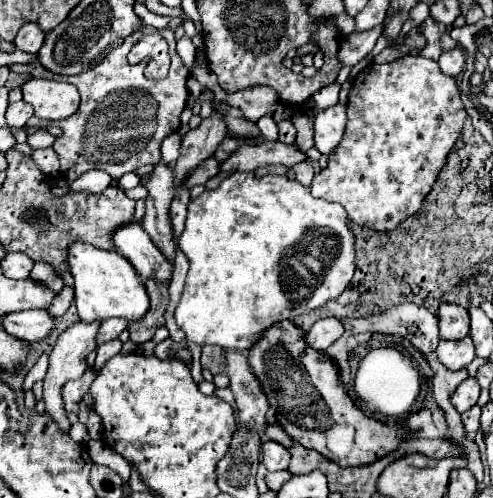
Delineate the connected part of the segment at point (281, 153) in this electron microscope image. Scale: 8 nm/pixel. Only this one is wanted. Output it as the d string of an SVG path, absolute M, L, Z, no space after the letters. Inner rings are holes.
M264 141L260 145L244 143L226 161L220 163L220 173L256 171L258 167L266 167L266 165L292 167L294 163L300 163L304 159L306 159L304 153L300 153L292 145L286 145L280 141L274 141L274 143Z

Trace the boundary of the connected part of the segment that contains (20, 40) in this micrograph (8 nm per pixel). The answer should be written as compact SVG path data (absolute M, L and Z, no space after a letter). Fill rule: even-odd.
M26 23L26 25L18 31L18 35L16 35L16 39L14 39L16 49L26 51L26 53L38 53L38 49L40 49L42 43L44 43L44 33L42 33L40 27L34 25L34 23Z

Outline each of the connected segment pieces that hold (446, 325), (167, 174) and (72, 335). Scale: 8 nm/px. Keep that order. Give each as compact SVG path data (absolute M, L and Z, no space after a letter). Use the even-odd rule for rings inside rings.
M442 303L438 307L440 339L464 339L470 331L468 311L456 303Z
M160 161L150 173L146 215L138 223L150 235L154 245L158 245L158 249L166 253L170 261L172 261L174 245L172 245L172 227L168 227L168 205L174 193L176 193L174 173L164 161Z
M82 321L74 323L72 327L68 327L68 329L58 337L58 341L56 341L56 345L54 345L54 349L52 349L52 353L50 353L50 365L48 365L48 371L46 371L46 377L44 377L44 395L42 395L42 399L44 399L44 405L46 405L48 415L54 419L54 423L56 423L56 425L60 427L60 431L64 431L64 433L68 433L72 425L70 425L68 413L66 413L66 409L64 409L62 387L64 387L68 381L80 379L80 377L84 375L84 371L88 369L88 365L86 365L86 355L96 349L94 337L96 337L98 325L100 325L100 323L96 323L96 325L88 325L88 323L82 323Z

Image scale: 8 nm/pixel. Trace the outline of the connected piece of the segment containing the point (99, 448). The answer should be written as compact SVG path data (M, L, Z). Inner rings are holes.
M89 440L87 449L93 463L104 465L116 471L123 480L130 478L130 464L104 441Z

